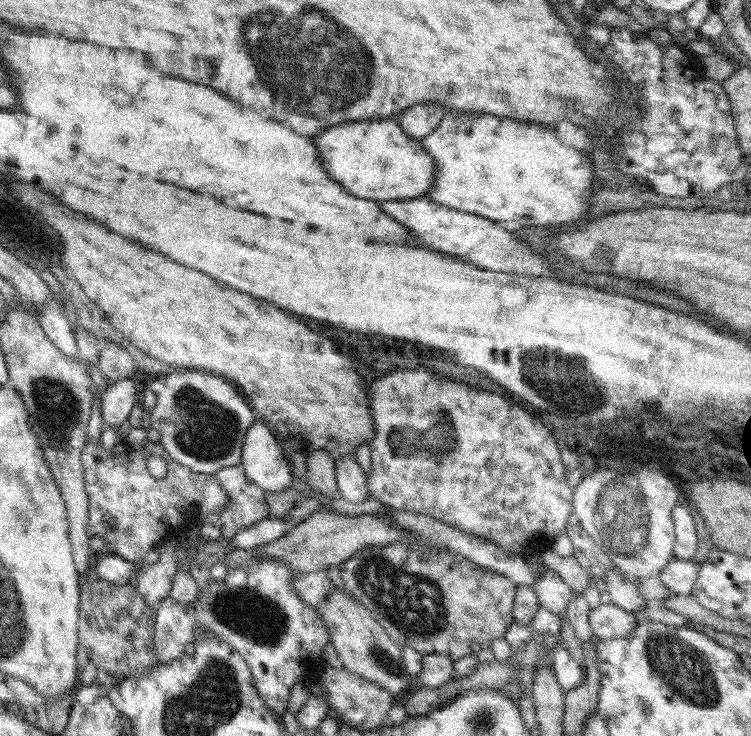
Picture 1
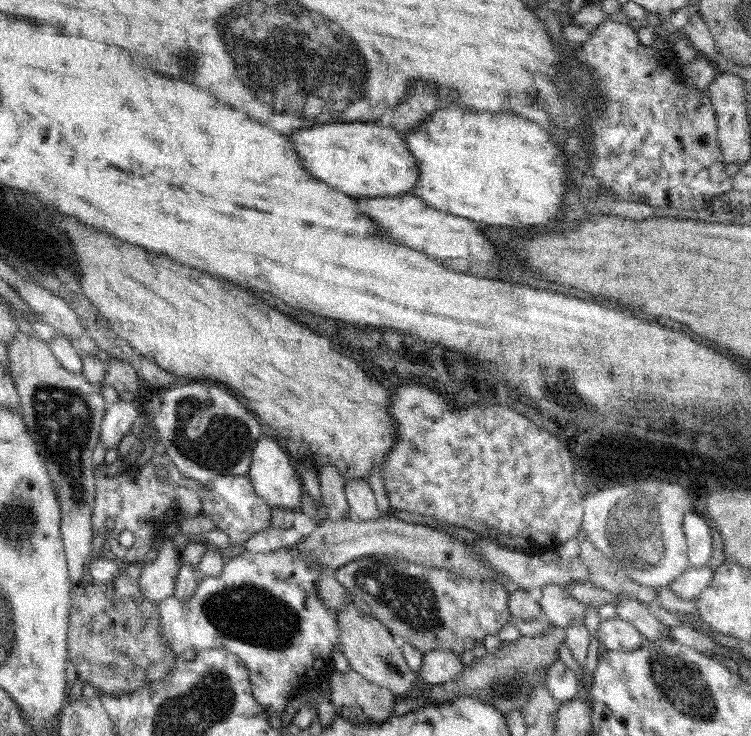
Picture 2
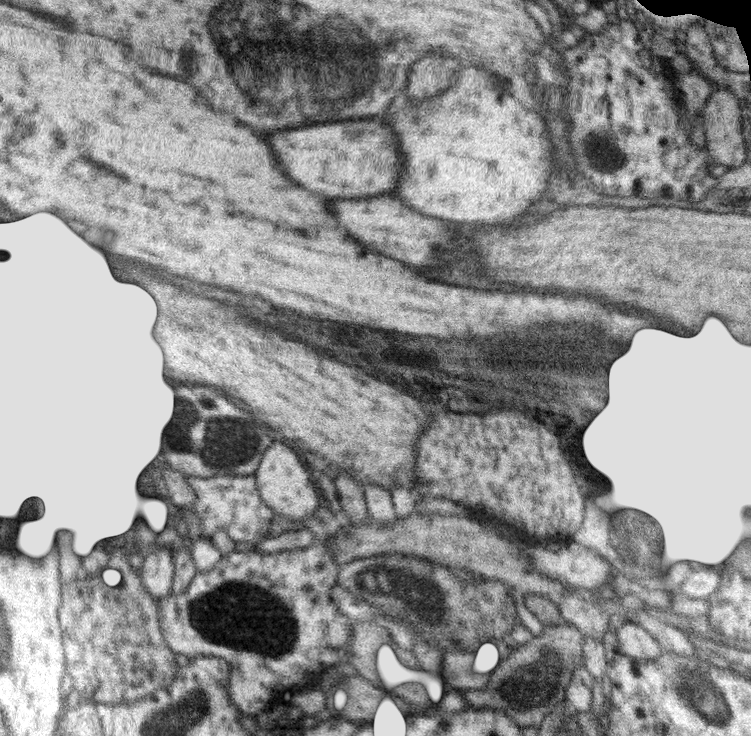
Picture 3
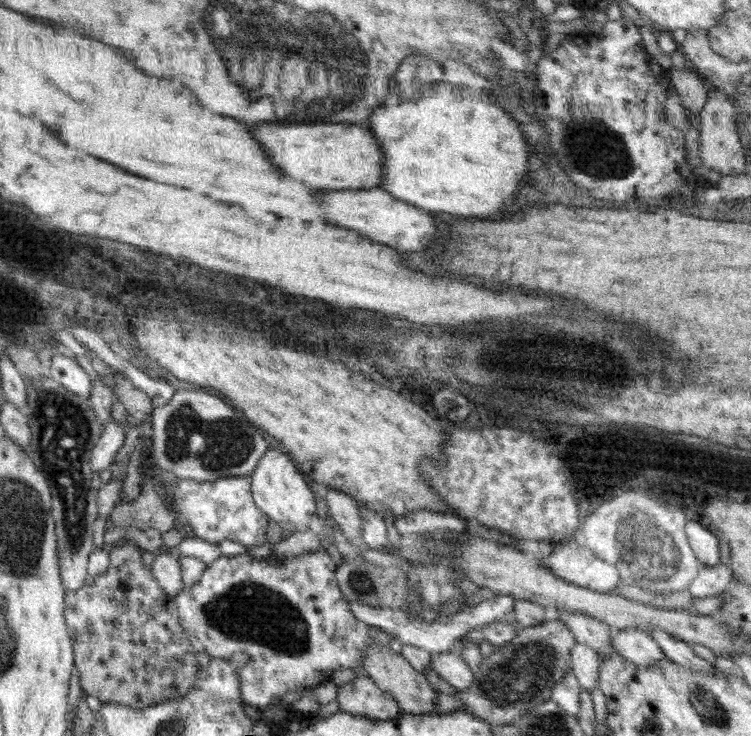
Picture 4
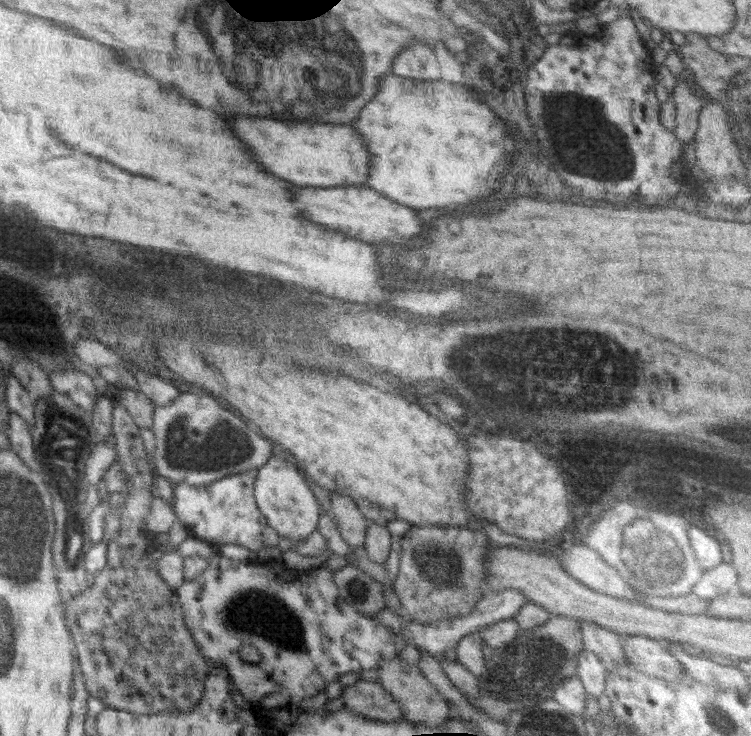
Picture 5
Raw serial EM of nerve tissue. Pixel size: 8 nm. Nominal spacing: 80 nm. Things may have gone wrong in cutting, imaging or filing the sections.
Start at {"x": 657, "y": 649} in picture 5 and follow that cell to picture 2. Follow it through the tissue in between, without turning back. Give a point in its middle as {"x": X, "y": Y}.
{"x": 614, "y": 635}

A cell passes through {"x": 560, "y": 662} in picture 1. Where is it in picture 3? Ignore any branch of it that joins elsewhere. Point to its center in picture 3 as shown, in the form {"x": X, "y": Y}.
{"x": 579, "y": 692}

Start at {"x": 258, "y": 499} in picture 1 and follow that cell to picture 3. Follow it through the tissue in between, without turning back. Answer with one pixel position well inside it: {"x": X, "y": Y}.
{"x": 229, "y": 503}

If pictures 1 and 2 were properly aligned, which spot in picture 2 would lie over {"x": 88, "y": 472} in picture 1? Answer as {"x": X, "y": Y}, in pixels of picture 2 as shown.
{"x": 91, "y": 479}

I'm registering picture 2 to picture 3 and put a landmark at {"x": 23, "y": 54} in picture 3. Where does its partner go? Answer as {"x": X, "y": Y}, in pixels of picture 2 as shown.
{"x": 14, "y": 58}

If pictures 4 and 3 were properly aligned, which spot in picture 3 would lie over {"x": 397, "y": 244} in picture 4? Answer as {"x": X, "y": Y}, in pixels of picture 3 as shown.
{"x": 387, "y": 254}

